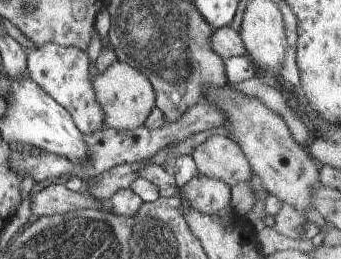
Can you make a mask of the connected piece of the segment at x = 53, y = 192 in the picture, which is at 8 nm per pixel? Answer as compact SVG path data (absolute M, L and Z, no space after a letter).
M46 185L38 193L34 193L30 201L31 215L37 217L59 215L85 208L108 210L106 201L98 202L87 195L86 191L69 191L64 185Z

